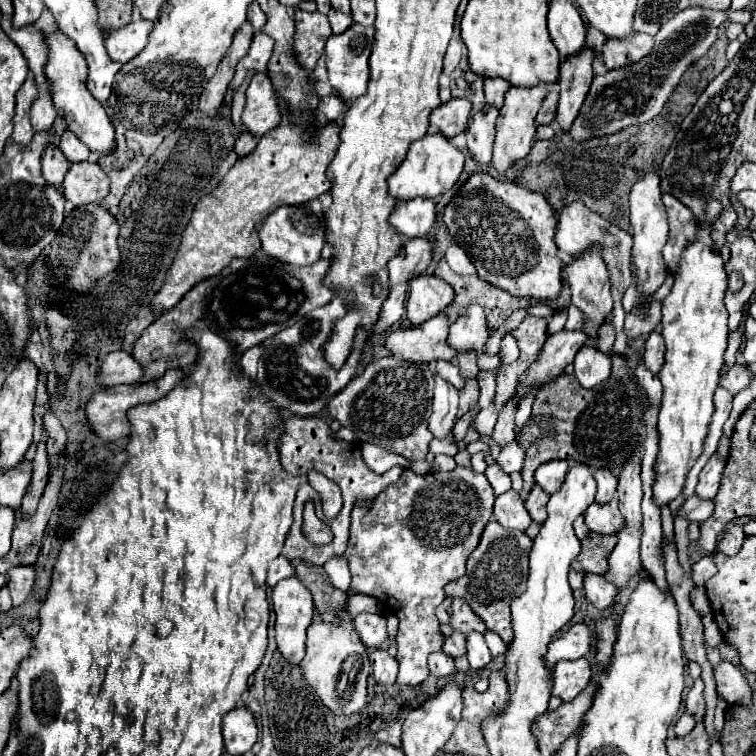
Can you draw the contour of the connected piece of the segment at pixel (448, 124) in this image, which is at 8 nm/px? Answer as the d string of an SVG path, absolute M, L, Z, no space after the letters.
M450 99L448 103L444 103L436 111L432 111L430 125L432 125L432 129L436 129L452 139L454 135L466 131L468 121L470 121L470 109L472 109L472 105L468 99Z

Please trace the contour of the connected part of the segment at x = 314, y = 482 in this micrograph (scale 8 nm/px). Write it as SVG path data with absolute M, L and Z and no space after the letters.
M310 471L310 473L308 473L308 482L316 489L316 493L318 493L320 499L322 499L324 515L326 515L328 519L336 517L343 504L341 491L338 485L322 473L316 471Z

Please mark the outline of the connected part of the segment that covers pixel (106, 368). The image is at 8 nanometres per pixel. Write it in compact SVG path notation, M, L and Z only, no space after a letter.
M124 351L108 353L98 369L98 383L104 387L114 387L122 383L138 383L142 377L140 363Z

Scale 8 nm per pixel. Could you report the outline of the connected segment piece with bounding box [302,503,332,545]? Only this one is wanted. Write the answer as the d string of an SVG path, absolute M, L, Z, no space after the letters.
M306 503L304 507L304 535L308 535L308 539L312 539L312 543L328 543L332 541L332 531L328 529L328 525L324 525L324 521L320 521L316 515L314 515L314 505L312 503Z

